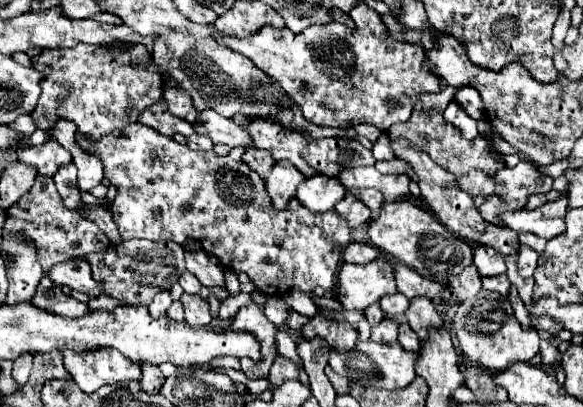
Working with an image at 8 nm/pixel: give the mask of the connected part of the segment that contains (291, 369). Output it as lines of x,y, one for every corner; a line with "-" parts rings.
278,355
270,369
270,377
268,377
270,385
278,387
278,383
284,383
286,379
292,379
292,377
298,377
298,367
292,361
288,361
286,357

